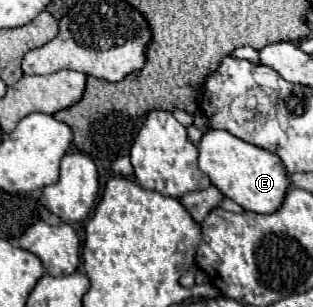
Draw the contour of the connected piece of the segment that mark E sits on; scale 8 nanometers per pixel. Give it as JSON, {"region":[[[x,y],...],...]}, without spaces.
{"region":[[[226,130],[204,132],[198,142],[198,152],[200,170],[212,180],[212,186],[216,186],[226,198],[232,198],[244,210],[258,214],[272,214],[280,208],[284,194],[290,186],[290,178],[276,154],[252,146]]]}

